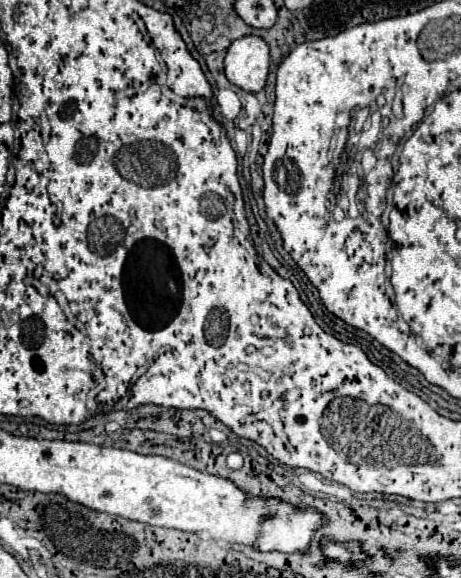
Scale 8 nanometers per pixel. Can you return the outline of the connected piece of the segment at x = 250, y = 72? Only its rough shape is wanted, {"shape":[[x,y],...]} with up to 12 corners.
{"shape":[[262,37],[236,39],[224,57],[230,83],[258,93],[268,77]]}

